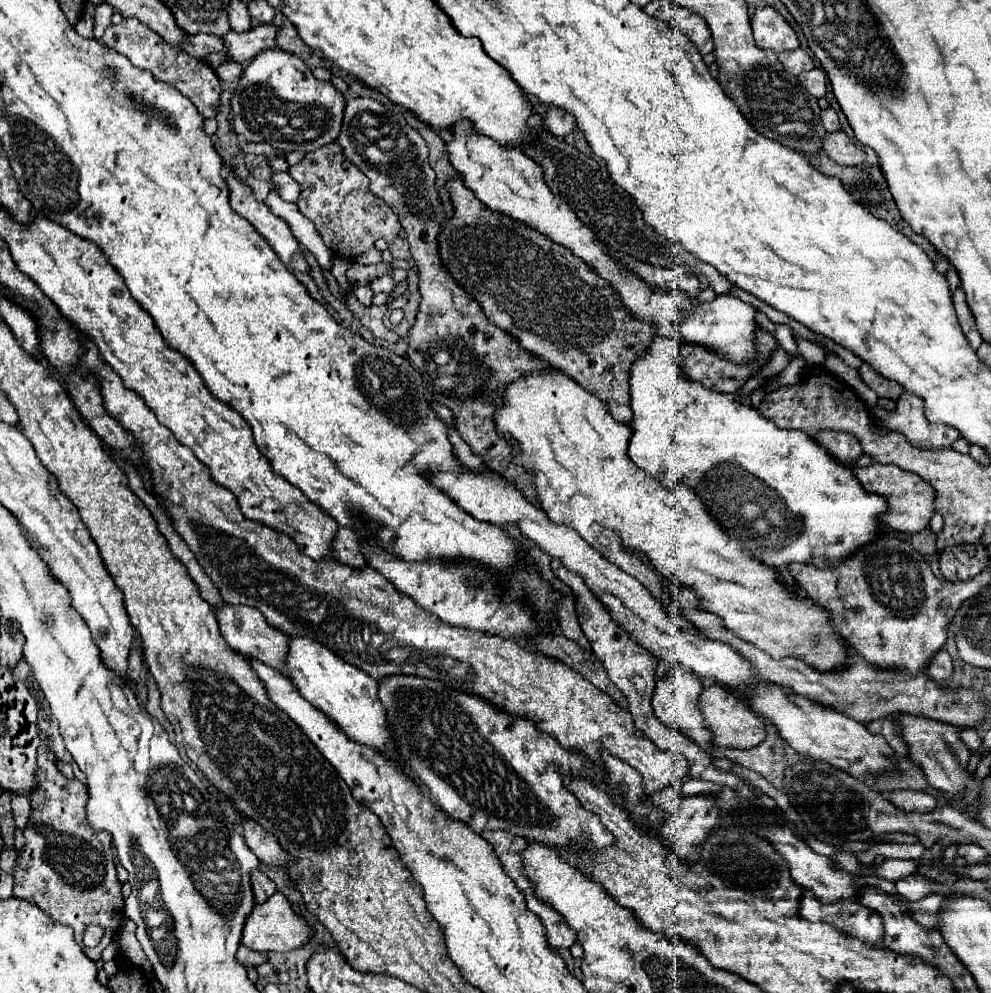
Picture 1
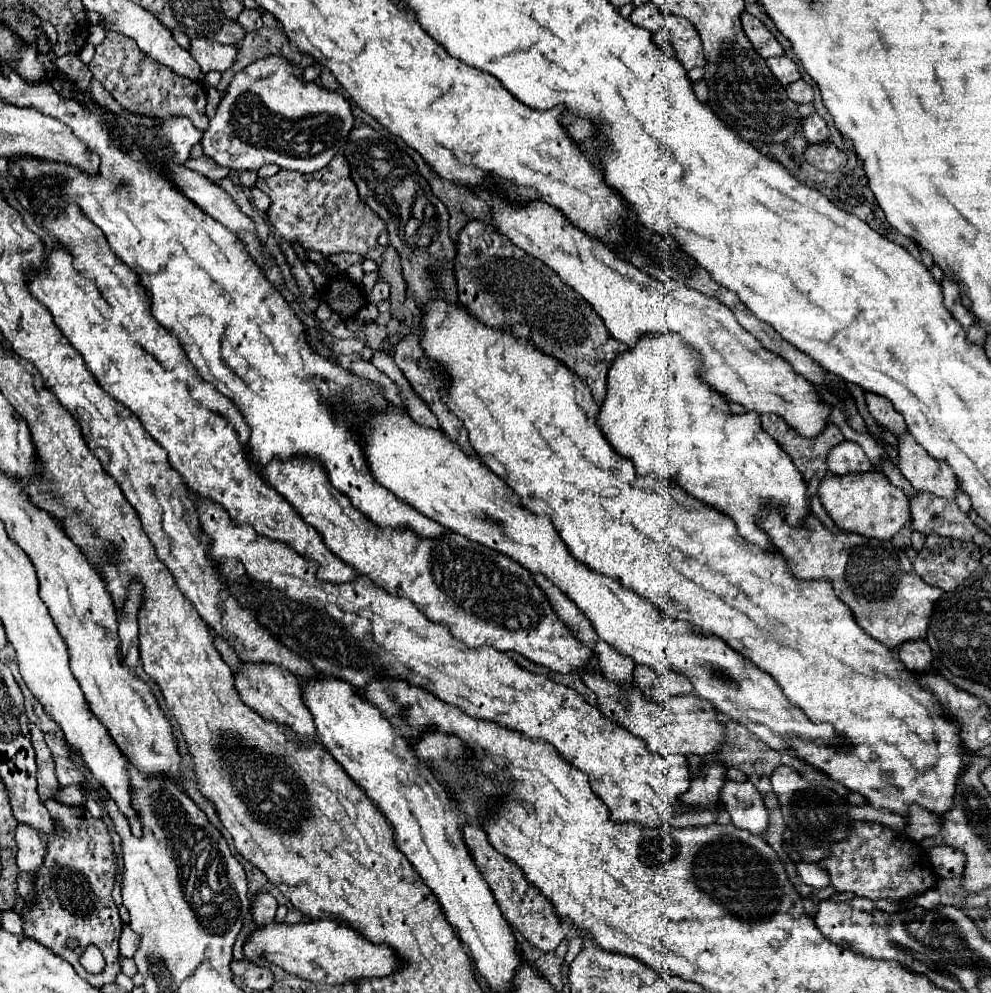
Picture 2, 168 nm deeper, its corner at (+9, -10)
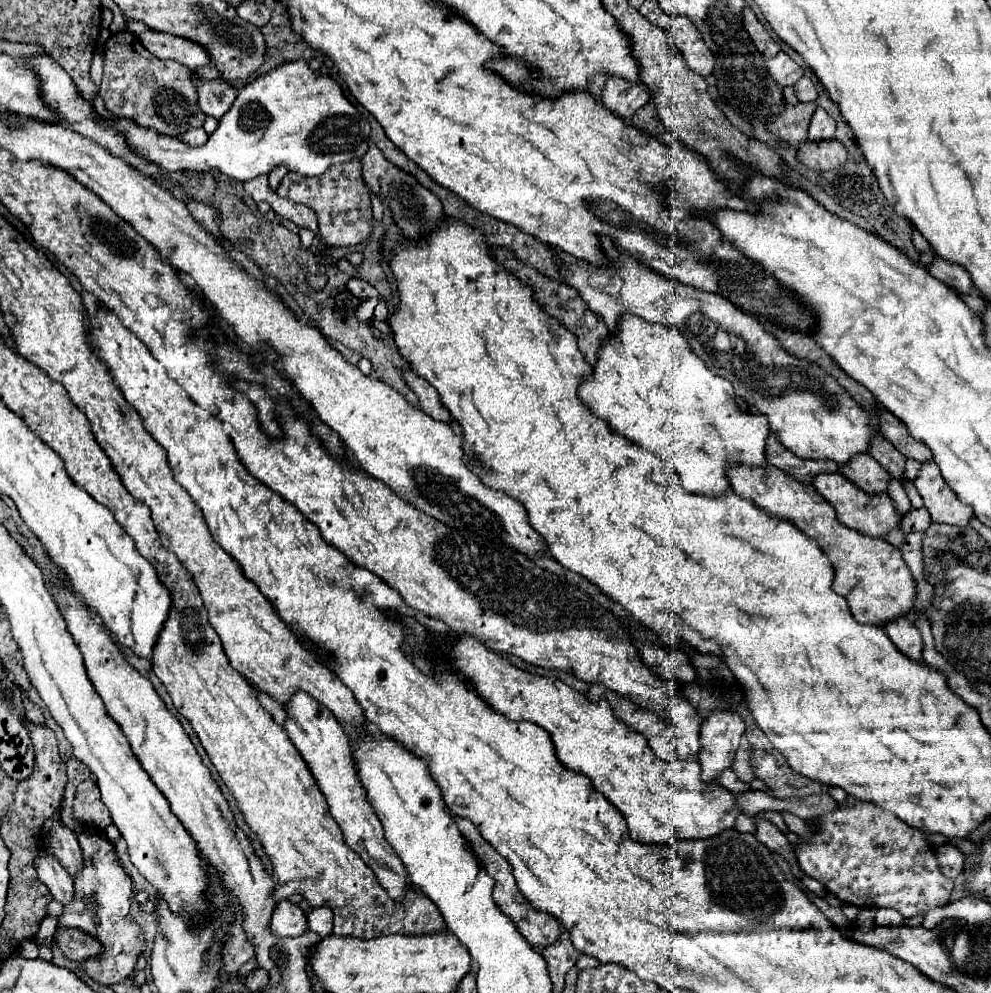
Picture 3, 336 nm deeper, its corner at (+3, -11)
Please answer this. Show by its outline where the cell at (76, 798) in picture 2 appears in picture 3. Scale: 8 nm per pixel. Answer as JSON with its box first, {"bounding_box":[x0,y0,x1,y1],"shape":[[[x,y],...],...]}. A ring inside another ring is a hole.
{"bounding_box":[74,778,110,830],"shape":[[[92,778],[84,780],[78,786],[76,800],[74,800],[74,816],[88,826],[94,826],[96,830],[104,830],[110,824],[110,814],[106,806],[100,800],[98,786]]]}

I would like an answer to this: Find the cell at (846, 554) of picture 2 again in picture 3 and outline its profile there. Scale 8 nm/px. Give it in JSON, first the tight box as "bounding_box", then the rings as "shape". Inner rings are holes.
{"bounding_box":[726,464,916,626],"shape":[[[732,464],[728,466],[726,476],[736,494],[750,498],[756,506],[770,514],[788,518],[794,526],[818,542],[834,568],[832,590],[846,598],[850,612],[858,622],[884,626],[884,622],[906,616],[908,610],[912,610],[916,584],[906,562],[902,560],[902,552],[884,538],[870,538],[842,526],[834,508],[816,492],[812,484],[802,484],[782,470],[776,470],[776,466]]]}

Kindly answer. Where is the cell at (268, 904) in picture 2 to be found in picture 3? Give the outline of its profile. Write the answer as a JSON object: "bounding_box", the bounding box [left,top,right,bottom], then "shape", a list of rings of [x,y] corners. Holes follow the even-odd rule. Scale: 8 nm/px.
{"bounding_box":[270,900,308,936],"shape":[[[280,900],[278,906],[274,908],[270,928],[276,936],[300,936],[308,932],[306,912],[298,904],[292,904],[290,900]]]}

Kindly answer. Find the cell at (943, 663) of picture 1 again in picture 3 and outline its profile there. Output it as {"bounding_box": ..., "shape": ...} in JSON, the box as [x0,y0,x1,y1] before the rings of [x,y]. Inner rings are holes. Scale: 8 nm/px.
{"bounding_box":[882,618,922,662],"shape":[[[896,618],[892,622],[886,622],[882,628],[902,654],[916,662],[922,660],[922,636],[912,620]]]}

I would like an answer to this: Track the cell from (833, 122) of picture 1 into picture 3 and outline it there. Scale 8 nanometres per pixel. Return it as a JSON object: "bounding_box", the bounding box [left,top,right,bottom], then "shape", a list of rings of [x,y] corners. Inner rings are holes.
{"bounding_box":[808,108,834,140],"shape":[[[816,108],[810,128],[808,128],[808,140],[830,140],[834,138],[834,120],[824,112],[824,108]]]}

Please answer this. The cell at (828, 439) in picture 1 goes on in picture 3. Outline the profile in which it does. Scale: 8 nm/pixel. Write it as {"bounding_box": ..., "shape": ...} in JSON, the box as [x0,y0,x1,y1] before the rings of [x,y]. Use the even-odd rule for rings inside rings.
{"bounding_box":[842,454,892,496],"shape":[[[870,454],[852,458],[852,462],[842,468],[842,474],[870,496],[888,492],[888,482],[892,480],[892,476]]]}

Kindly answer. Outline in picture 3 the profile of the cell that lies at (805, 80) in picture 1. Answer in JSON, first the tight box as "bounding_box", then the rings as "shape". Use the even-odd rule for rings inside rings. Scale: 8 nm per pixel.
{"bounding_box":[794,76,818,102],"shape":[[[808,76],[800,78],[800,80],[794,84],[794,92],[796,92],[796,96],[798,96],[800,102],[814,102],[814,100],[818,98],[818,90],[816,90],[814,82],[812,82]]]}

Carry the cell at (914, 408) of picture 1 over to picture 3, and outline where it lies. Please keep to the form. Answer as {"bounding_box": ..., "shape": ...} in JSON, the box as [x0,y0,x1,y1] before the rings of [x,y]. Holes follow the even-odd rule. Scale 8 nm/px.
{"bounding_box":[914,462,974,526],"shape":[[[926,462],[920,468],[920,474],[914,480],[914,486],[920,492],[924,506],[930,512],[932,522],[968,526],[970,520],[974,518],[972,506],[964,506],[956,498],[956,494],[952,494],[952,490],[946,486],[946,482],[934,462]]]}

